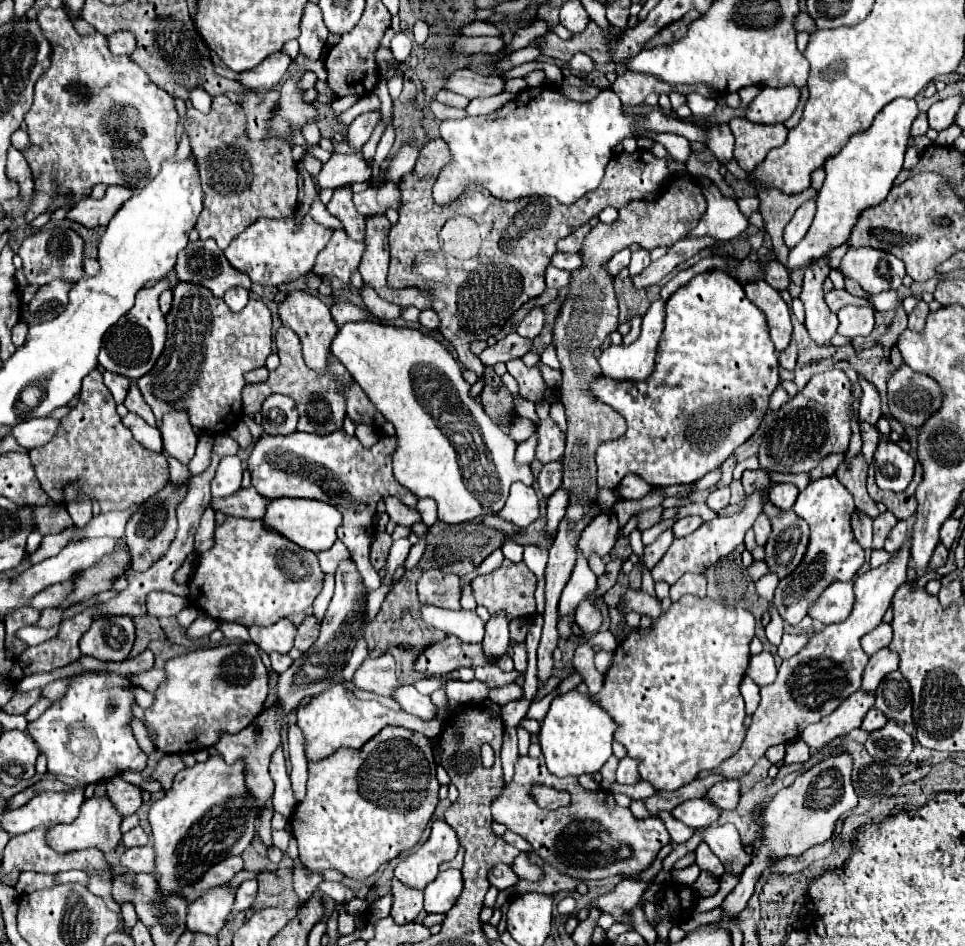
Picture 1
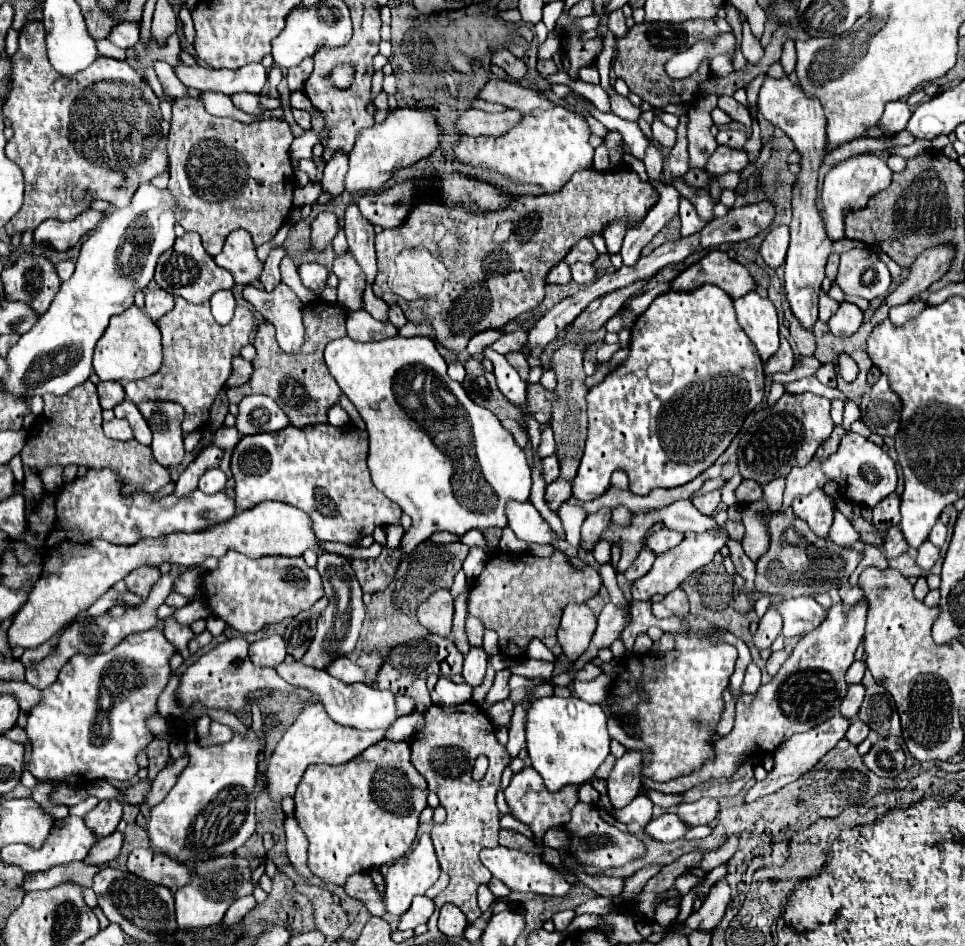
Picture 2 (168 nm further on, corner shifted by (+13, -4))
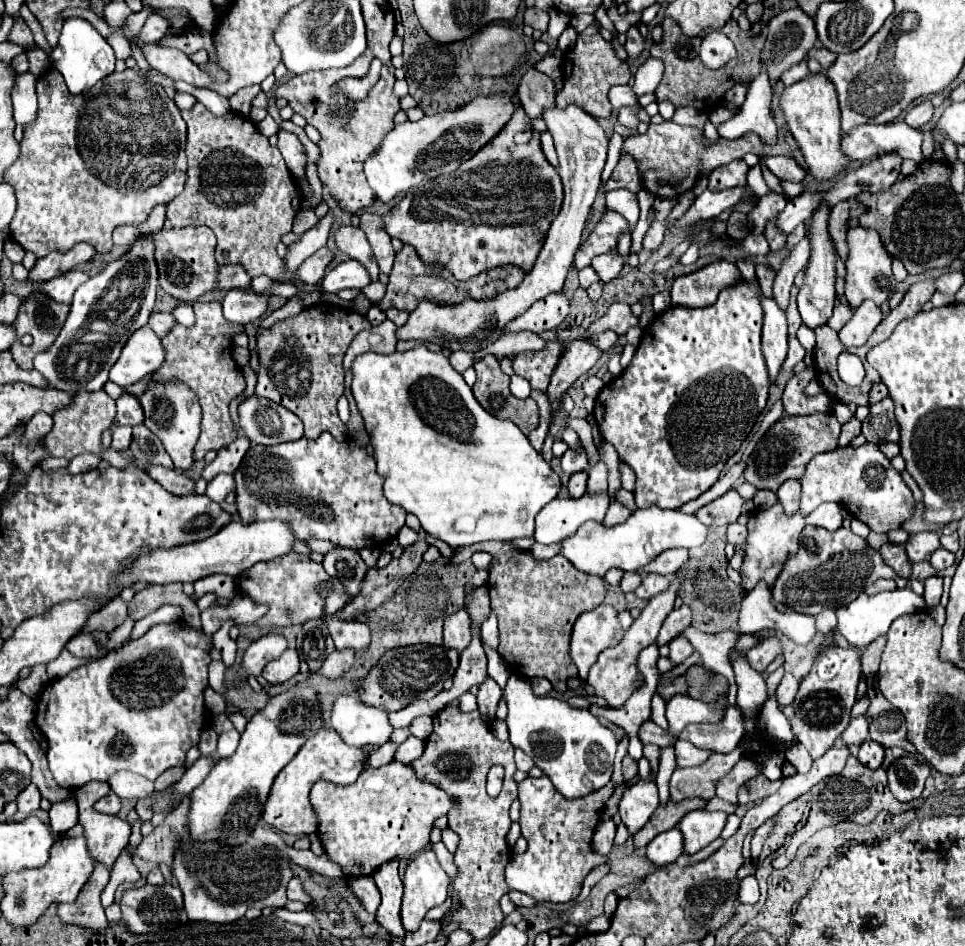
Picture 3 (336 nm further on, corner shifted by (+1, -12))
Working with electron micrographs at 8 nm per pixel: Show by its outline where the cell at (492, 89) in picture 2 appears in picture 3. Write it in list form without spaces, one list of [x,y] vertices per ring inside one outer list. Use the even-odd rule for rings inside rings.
[[[577,106],[545,108],[541,118],[545,120],[547,130],[555,140],[555,150],[559,156],[559,176],[563,180],[565,198],[563,198],[561,212],[551,222],[545,246],[539,252],[535,266],[525,276],[521,286],[517,286],[515,290],[503,292],[503,296],[497,296],[495,300],[489,300],[489,302],[465,300],[459,306],[439,306],[439,304],[423,300],[409,314],[407,324],[397,328],[399,340],[427,340],[427,342],[435,342],[447,350],[481,350],[499,338],[501,328],[509,320],[513,320],[513,316],[519,316],[521,312],[525,312],[525,308],[529,308],[533,302],[545,298],[547,294],[561,292],[567,272],[573,264],[573,252],[581,244],[581,234],[583,234],[583,226],[585,226],[589,208],[591,208],[597,188],[601,184],[601,170],[605,166],[609,138],[605,136],[605,132],[597,124],[597,120]]]

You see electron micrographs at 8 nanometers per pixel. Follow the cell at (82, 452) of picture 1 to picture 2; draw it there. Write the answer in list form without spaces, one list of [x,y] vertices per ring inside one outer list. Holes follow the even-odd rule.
[[[91,380],[69,390],[65,396],[45,396],[43,402],[45,410],[35,418],[27,434],[25,448],[21,450],[23,466],[35,466],[39,472],[49,464],[85,464],[87,468],[111,468],[117,470],[123,480],[123,494],[133,494],[137,490],[153,494],[171,482],[169,470],[157,464],[149,446],[143,446],[137,440],[117,442],[103,434],[97,386]]]

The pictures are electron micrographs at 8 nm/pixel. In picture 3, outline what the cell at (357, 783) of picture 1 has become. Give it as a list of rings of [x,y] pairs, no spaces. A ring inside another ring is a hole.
[[[393,760],[379,768],[365,768],[357,778],[357,782],[349,786],[319,780],[311,788],[311,804],[317,814],[317,822],[319,822],[317,834],[325,848],[325,854],[329,856],[331,862],[341,866],[347,878],[359,878],[359,876],[371,876],[385,862],[391,860],[407,862],[425,846],[429,846],[429,832],[433,828],[433,822],[439,816],[449,812],[453,798],[447,796],[441,788],[425,780],[419,780],[411,764]]]

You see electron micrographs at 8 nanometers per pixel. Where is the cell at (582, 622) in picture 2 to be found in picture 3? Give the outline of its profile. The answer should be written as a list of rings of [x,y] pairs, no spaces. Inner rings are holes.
[[[601,604],[595,610],[583,612],[577,618],[571,636],[571,658],[579,668],[579,678],[587,680],[587,672],[597,662],[599,652],[617,646],[621,638],[623,632],[613,606]]]

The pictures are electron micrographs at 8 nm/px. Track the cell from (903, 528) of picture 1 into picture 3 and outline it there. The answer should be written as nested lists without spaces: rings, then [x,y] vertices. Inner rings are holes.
[[[917,532],[907,540],[907,556],[911,562],[925,560],[937,548],[939,548],[937,532]]]

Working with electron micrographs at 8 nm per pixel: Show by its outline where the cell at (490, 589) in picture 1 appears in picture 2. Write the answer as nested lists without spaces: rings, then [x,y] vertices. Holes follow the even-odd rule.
[[[555,550],[547,558],[529,552],[493,552],[471,588],[469,614],[481,618],[487,630],[497,632],[501,654],[507,658],[525,656],[527,646],[533,638],[539,638],[555,656],[561,656],[563,650],[557,642],[557,626],[563,608],[569,602],[587,602],[599,592],[599,588],[599,574],[591,566],[571,566],[569,558],[561,550]]]

